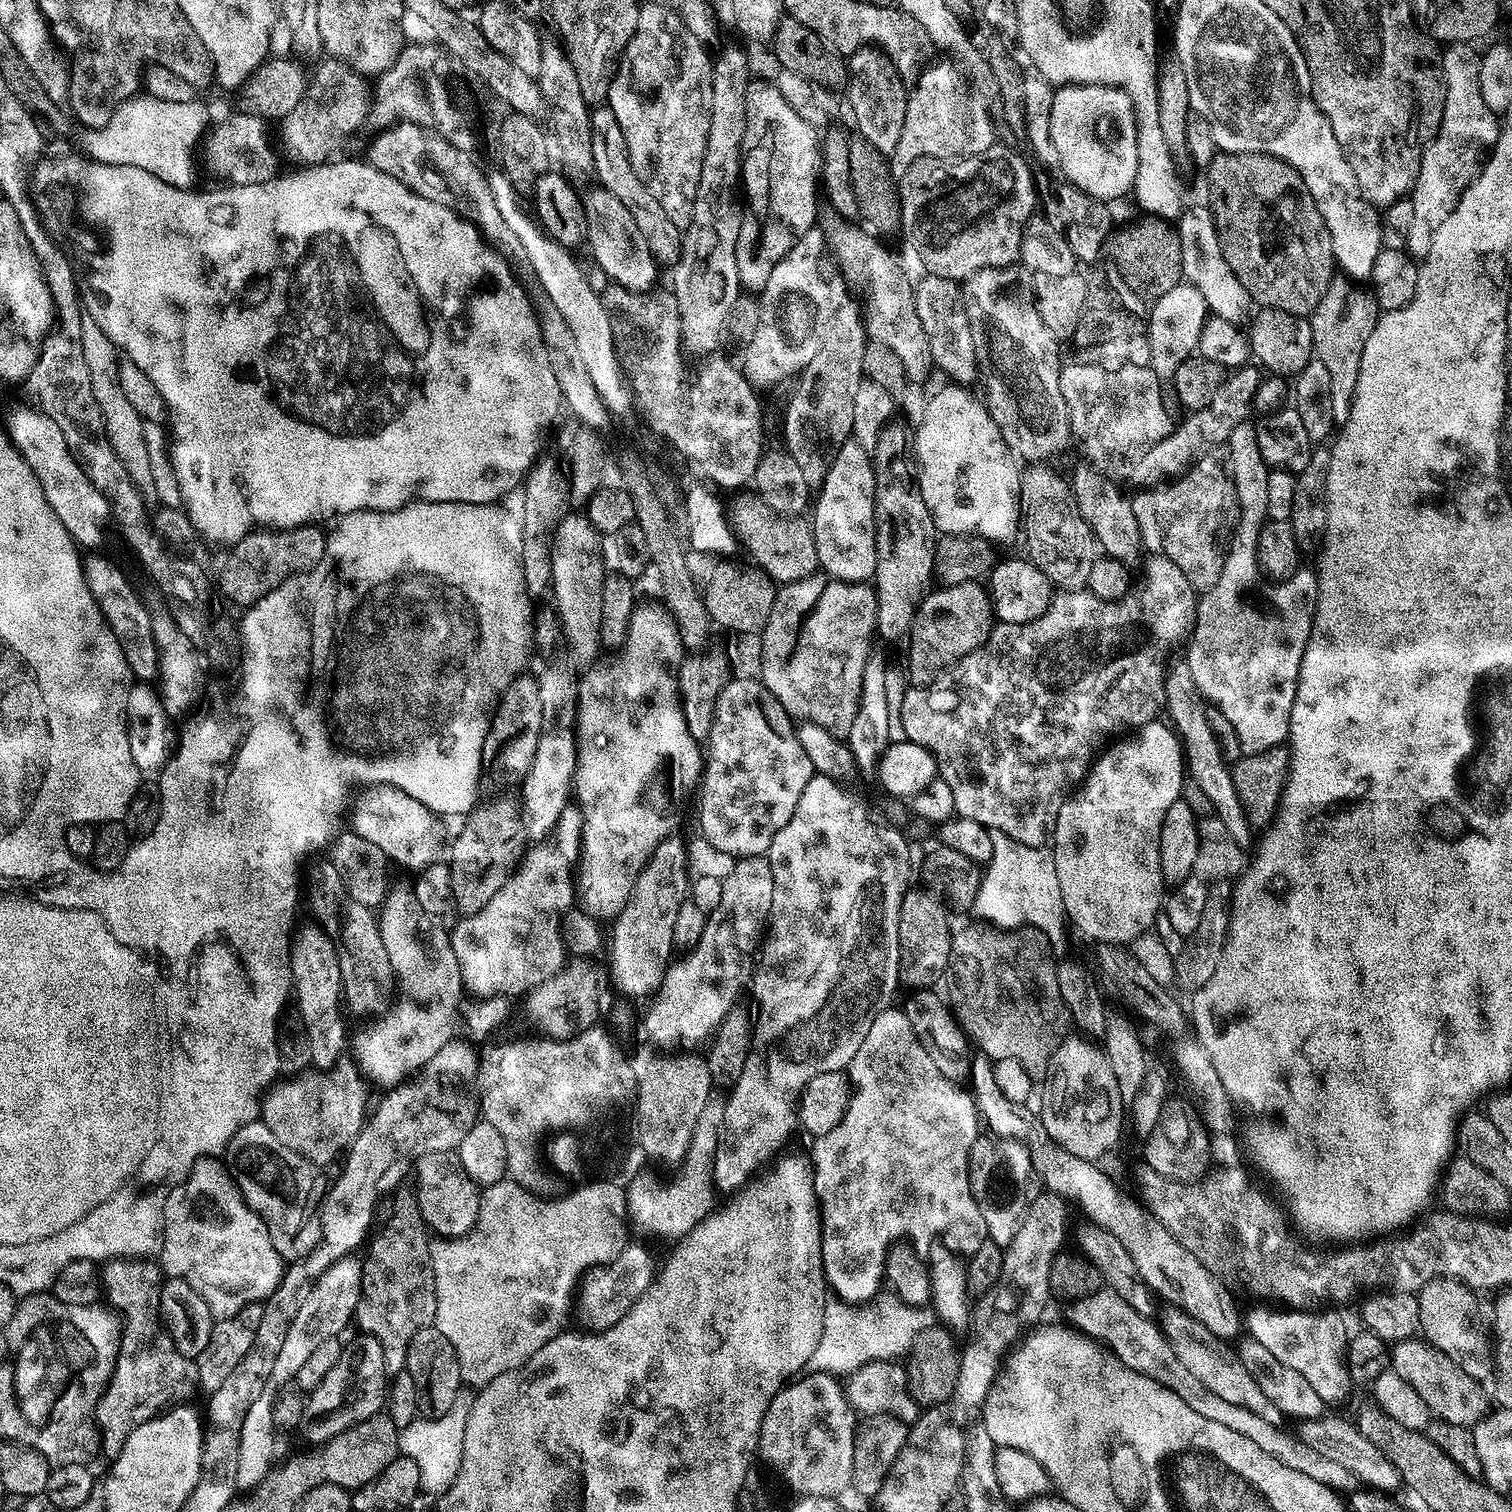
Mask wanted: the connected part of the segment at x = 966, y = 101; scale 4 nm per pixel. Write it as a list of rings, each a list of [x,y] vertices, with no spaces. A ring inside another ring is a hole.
[[[944,63],[948,64],[925,69],[919,75],[916,89],[909,91],[906,122],[902,122],[902,134],[894,153],[901,165],[910,165],[919,156],[937,156],[943,160],[976,157],[994,143],[989,105],[972,91],[955,63]]]

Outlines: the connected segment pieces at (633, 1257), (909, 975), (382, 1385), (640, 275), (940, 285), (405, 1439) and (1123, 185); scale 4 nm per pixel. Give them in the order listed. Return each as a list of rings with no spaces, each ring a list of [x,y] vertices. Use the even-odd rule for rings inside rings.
[[[629,1242],[608,1264],[600,1264],[584,1273],[578,1284],[578,1295],[574,1300],[574,1320],[581,1324],[584,1332],[605,1332],[610,1326],[619,1322],[642,1298],[650,1286],[654,1275],[652,1260],[635,1242]]]
[[[908,891],[902,898],[902,906],[898,910],[898,946],[900,947],[900,976],[898,980],[903,987],[905,984],[908,990],[932,988],[935,985],[935,980],[937,983],[950,968],[953,925],[948,925],[948,912],[939,904],[941,901],[935,895],[929,894],[927,891],[924,892]]]
[[[356,1334],[356,1337],[353,1338],[349,1344],[345,1343],[340,1350],[340,1360],[334,1362],[334,1370],[330,1370],[330,1374],[326,1374],[326,1378],[322,1378],[322,1382],[315,1388],[314,1391],[310,1394],[310,1399],[305,1403],[304,1406],[304,1415],[305,1417],[311,1418],[313,1416],[316,1420],[333,1420],[334,1423],[340,1424],[336,1426],[351,1426],[362,1422],[366,1418],[377,1415],[385,1407],[386,1404],[386,1369],[384,1366],[384,1348],[381,1346],[378,1338],[371,1336],[369,1334]]]
[[[594,186],[588,193],[585,191],[582,199],[588,223],[586,244],[592,247],[597,266],[609,276],[609,281],[624,288],[632,291],[649,289],[656,278],[658,265],[650,254],[650,246],[646,246],[646,238],[642,238],[642,230],[638,230],[634,218],[630,218],[630,210],[626,210],[610,190],[601,186]]]
[[[924,274],[914,284],[916,293],[916,309],[922,321],[922,330],[926,330],[926,338],[930,342],[932,362],[949,376],[949,381],[960,386],[975,385],[978,380],[976,355],[974,354],[974,338],[970,338],[970,322],[966,318],[962,288],[957,281],[947,276]]]
[[[457,1399],[450,1410],[441,1417],[417,1418],[410,1426],[400,1429],[400,1455],[410,1458],[418,1466],[420,1491],[432,1498],[442,1495],[454,1486],[462,1466],[462,1434],[466,1430],[469,1401]]]
[[[1069,84],[1054,91],[1054,106],[1050,110],[1050,138],[1058,150],[1058,168],[1064,171],[1073,189],[1094,199],[1113,202],[1119,196],[1133,191],[1138,174],[1138,138],[1136,116],[1129,98],[1120,88],[1107,88],[1101,84]]]

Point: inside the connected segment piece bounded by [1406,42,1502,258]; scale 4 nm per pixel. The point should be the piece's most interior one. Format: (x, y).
(1469, 129)

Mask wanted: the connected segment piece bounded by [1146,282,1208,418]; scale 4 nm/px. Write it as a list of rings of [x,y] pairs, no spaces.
[[[1181,282],[1166,292],[1164,296],[1156,299],[1153,317],[1148,322],[1148,342],[1146,345],[1150,356],[1148,365],[1154,370],[1155,376],[1161,380],[1162,406],[1165,407],[1166,414],[1170,414],[1173,418],[1179,417],[1184,409],[1180,399],[1177,398],[1177,391],[1171,380],[1177,373],[1178,366],[1197,351],[1201,327],[1207,316],[1207,304],[1198,288],[1193,284]]]

